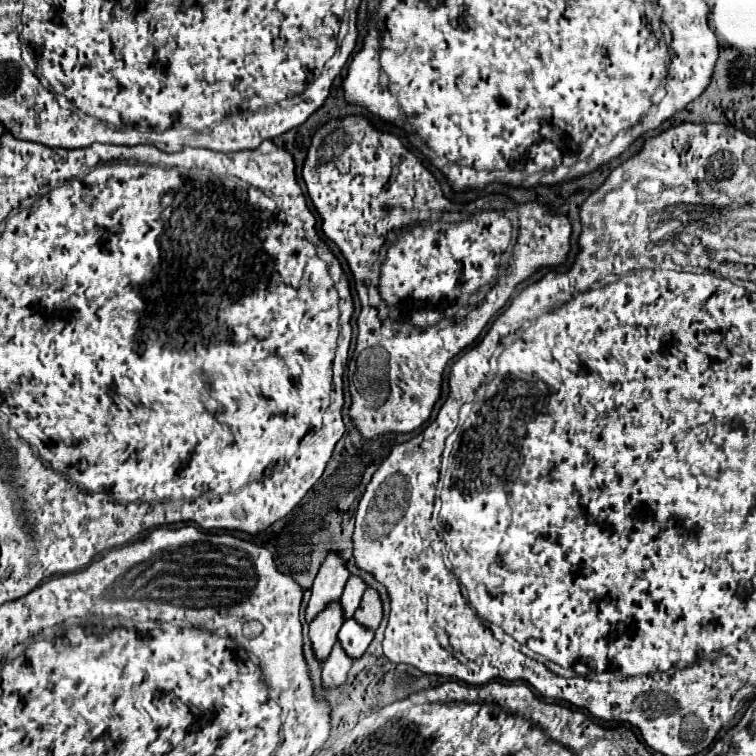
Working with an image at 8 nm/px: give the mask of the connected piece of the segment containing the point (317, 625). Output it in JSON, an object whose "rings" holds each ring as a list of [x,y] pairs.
{"rings":[[[332,603],[332,607],[324,607],[316,619],[310,623],[310,639],[318,661],[324,661],[336,643],[336,635],[344,623],[344,611],[340,611],[340,603]]]}

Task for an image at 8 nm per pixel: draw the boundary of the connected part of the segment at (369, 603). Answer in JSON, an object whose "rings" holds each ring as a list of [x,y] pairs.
{"rings":[[[376,589],[366,591],[366,597],[362,597],[362,603],[356,609],[354,619],[368,629],[378,629],[378,625],[382,621],[382,601],[380,601],[380,595]]]}

